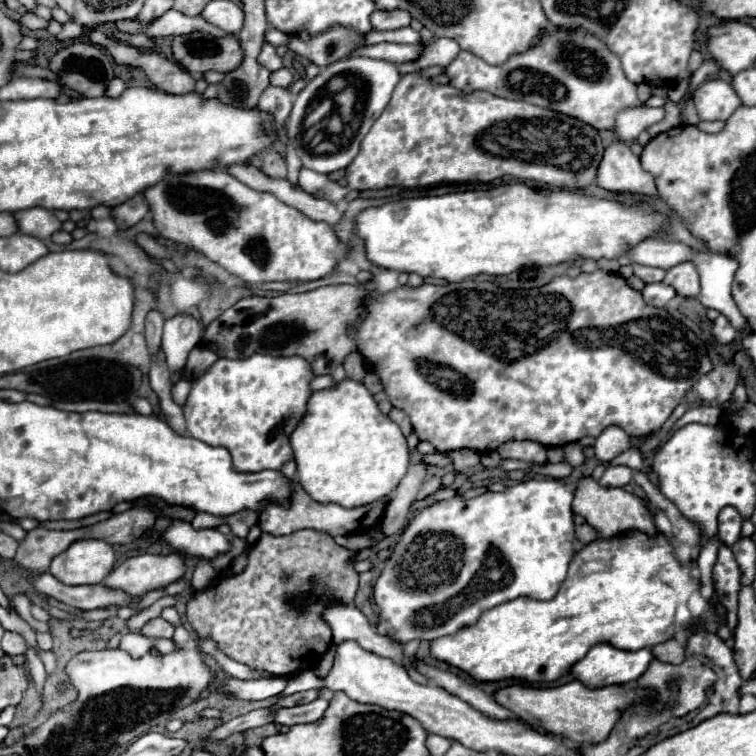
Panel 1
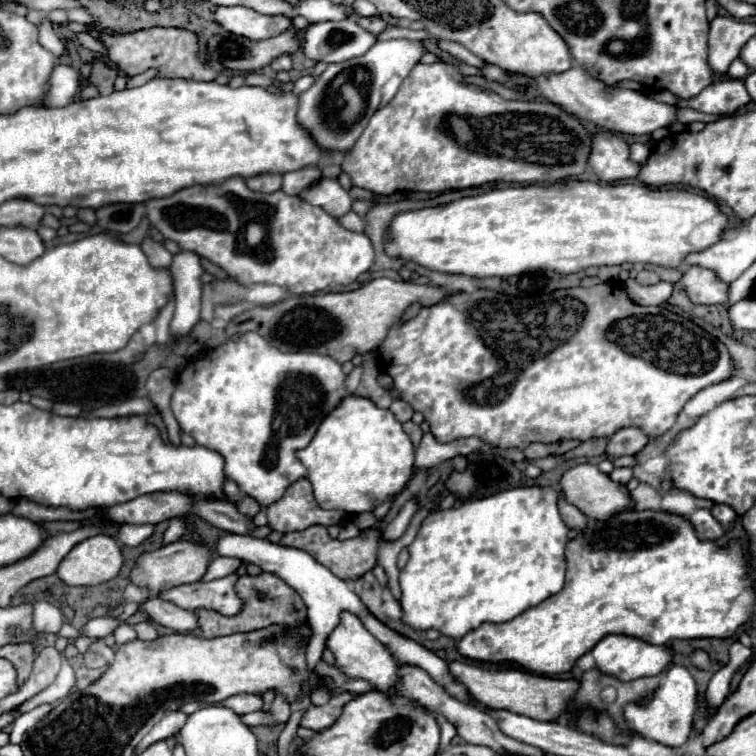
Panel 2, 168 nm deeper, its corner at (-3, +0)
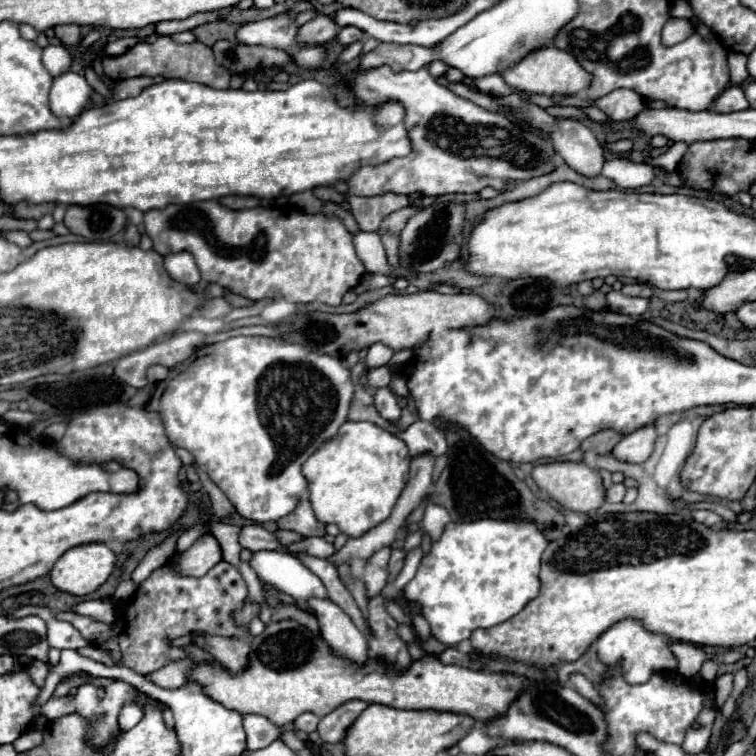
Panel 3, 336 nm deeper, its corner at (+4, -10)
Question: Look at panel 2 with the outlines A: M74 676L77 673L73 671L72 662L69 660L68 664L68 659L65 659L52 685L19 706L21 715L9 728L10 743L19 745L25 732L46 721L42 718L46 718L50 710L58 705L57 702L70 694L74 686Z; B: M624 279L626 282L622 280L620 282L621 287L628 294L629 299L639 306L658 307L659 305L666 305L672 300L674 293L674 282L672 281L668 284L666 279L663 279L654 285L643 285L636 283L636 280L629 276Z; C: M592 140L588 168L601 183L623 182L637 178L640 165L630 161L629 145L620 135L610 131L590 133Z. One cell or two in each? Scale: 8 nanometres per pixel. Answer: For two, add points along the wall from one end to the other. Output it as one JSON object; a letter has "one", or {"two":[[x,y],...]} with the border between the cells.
{"A":{"two":[[55,704],[52,702],[41,703],[21,713]]},"B":"one","C":"one"}

